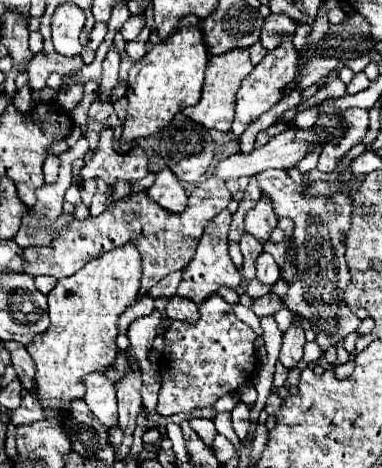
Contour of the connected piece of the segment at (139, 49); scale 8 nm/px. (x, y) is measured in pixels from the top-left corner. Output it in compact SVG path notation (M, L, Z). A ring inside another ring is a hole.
M144 26L142 32L138 34L138 38L126 44L126 52L128 52L128 56L132 60L142 60L144 58L144 54L146 54L146 42L148 42L150 32L152 32L152 28L150 26Z

